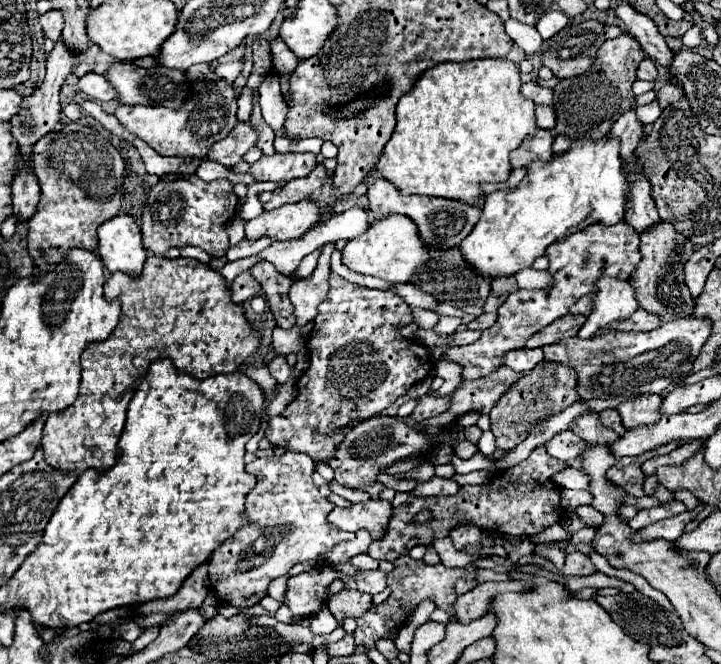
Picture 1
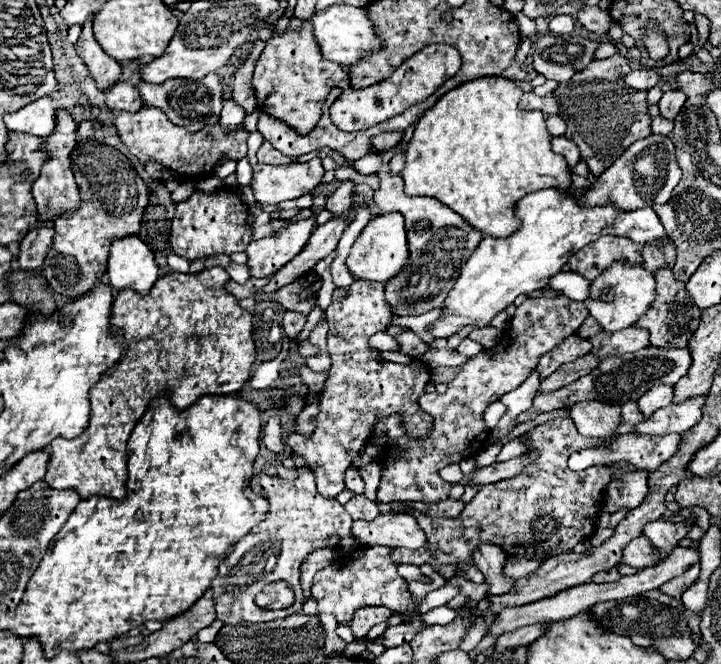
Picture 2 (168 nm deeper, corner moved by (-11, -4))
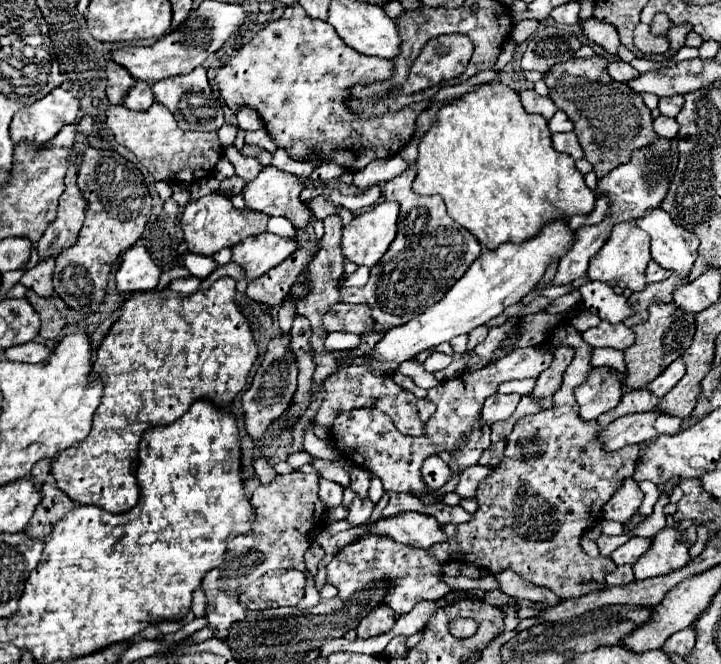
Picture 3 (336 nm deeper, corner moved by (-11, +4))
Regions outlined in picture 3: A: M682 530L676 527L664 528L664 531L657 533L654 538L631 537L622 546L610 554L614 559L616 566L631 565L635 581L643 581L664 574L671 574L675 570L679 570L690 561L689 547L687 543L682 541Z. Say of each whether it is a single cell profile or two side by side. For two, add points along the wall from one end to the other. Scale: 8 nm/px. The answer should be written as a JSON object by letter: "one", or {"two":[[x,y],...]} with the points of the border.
{"A":{"two":[[652,539],[648,550],[632,566]]}}

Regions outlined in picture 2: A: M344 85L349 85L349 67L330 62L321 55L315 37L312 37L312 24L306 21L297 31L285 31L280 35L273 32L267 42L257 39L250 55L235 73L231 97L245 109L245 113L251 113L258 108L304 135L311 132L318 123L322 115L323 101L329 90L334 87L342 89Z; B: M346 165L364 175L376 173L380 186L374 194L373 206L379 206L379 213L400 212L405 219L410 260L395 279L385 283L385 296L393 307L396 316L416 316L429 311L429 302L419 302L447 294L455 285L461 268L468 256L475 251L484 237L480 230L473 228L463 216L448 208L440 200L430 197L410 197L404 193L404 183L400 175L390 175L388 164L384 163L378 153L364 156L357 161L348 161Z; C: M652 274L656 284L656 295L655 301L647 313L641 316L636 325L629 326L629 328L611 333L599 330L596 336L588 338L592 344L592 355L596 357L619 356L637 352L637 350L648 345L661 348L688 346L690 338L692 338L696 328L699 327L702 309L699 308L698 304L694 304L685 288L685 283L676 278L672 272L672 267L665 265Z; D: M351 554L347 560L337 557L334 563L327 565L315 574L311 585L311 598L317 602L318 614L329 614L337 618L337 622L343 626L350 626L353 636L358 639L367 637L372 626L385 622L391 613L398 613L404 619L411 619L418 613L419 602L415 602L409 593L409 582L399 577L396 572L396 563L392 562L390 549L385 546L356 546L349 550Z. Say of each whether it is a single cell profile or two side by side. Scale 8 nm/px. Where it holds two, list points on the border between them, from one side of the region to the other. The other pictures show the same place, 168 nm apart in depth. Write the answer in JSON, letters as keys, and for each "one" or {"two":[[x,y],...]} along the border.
{"A":{"two":[[266,42],[256,59],[252,74],[252,86],[258,107]]},"B":"one","C":{"two":[[636,324],[642,326],[649,334],[648,341],[650,344]]},"D":{"two":[[392,611],[384,605],[363,605],[353,612],[350,625]]}}

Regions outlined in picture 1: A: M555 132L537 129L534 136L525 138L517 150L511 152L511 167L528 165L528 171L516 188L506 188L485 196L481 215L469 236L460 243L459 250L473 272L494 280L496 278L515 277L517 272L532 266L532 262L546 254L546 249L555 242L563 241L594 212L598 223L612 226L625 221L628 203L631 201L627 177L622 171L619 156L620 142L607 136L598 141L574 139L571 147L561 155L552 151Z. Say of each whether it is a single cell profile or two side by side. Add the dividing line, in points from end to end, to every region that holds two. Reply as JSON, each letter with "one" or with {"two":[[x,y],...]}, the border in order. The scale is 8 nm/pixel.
{"A":{"two":[[555,154],[550,160],[537,160],[530,164]]}}

